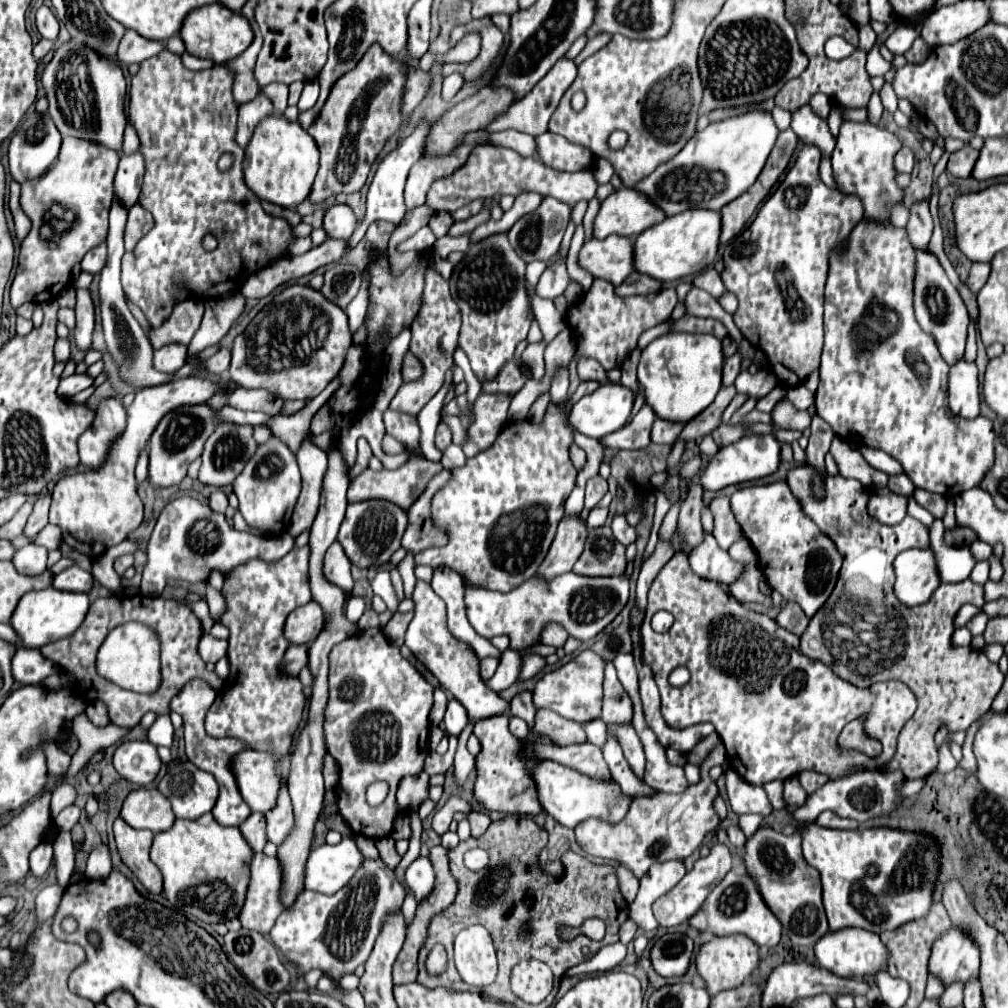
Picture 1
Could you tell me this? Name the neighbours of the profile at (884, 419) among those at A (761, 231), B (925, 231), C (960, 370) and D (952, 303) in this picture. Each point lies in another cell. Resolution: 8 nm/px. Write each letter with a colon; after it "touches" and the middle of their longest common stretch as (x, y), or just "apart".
A: touches (824, 290)
B: touches (909, 240)
C: touches (948, 405)
D: touches (916, 317)

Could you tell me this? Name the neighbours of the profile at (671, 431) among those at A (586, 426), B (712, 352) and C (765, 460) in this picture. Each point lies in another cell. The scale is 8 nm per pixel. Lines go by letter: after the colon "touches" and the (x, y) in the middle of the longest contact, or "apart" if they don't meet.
A: apart
B: touches (671, 420)
C: apart

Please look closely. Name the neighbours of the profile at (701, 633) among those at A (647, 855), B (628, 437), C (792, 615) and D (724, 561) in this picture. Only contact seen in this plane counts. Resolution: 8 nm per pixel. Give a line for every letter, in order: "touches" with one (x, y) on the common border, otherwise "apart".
A: touches (726, 751)
B: apart
C: touches (786, 628)
D: touches (701, 576)

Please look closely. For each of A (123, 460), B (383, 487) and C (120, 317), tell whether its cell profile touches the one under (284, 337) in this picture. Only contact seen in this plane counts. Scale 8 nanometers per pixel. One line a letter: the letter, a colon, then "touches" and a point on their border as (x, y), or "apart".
A: touches (232, 380)
B: apart
C: touches (229, 362)

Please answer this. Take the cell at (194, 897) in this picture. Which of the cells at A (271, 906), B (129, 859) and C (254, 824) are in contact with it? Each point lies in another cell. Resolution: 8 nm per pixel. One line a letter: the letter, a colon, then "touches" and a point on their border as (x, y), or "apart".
A: touches (247, 886)
B: touches (156, 864)
C: touches (245, 840)

